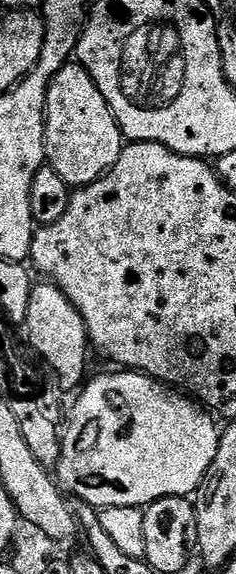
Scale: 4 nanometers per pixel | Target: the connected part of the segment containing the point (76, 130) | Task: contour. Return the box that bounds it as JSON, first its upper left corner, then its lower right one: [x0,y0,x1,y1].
[44,62,126,187]

